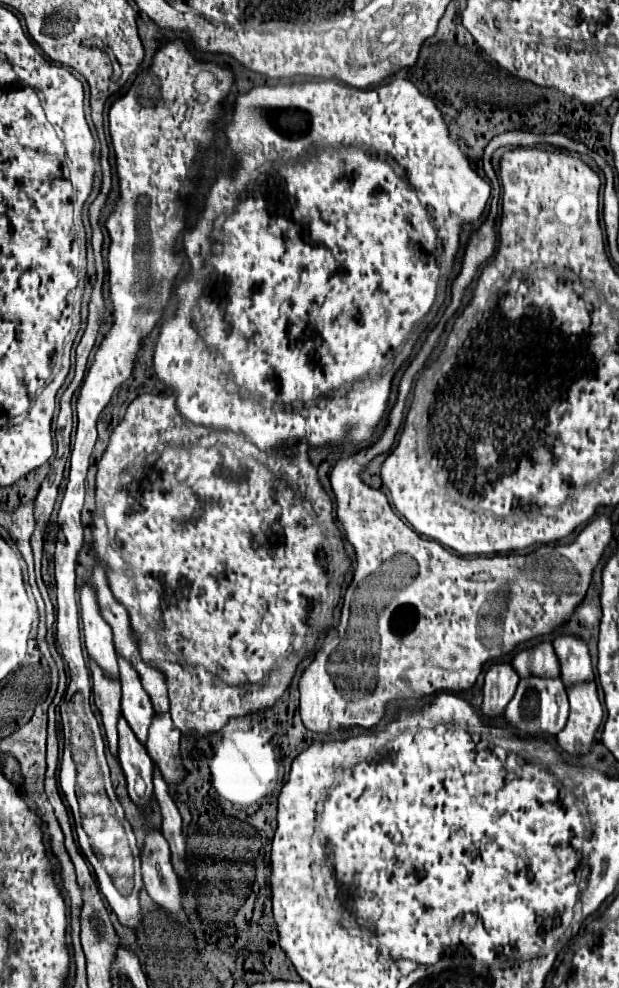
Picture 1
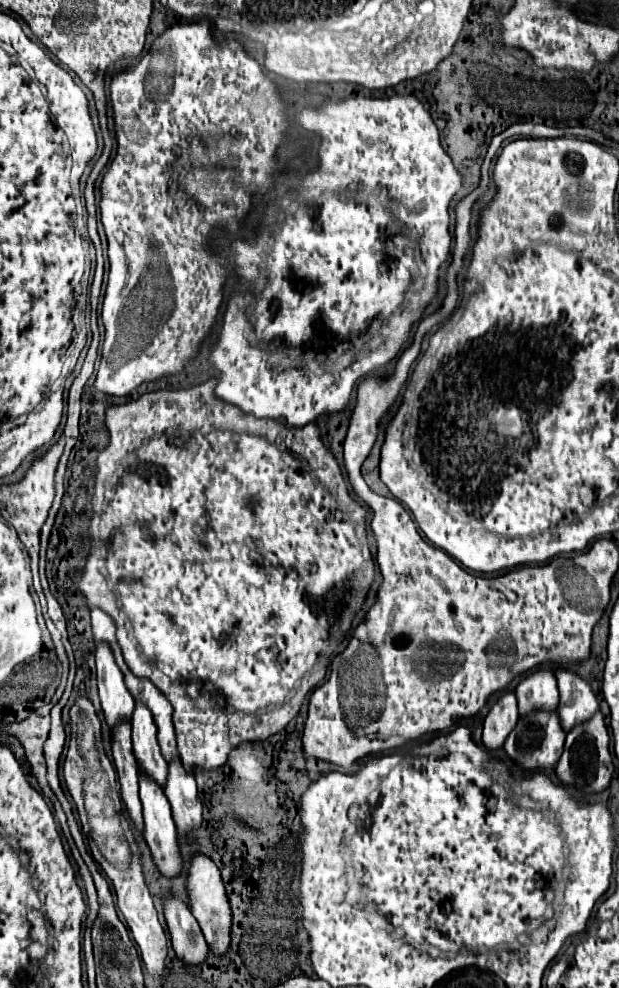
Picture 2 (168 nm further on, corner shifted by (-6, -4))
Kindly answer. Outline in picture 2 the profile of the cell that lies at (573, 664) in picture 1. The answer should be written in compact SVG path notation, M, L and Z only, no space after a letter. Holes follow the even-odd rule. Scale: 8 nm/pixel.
M558 671L558 691L560 691L560 703L558 703L558 719L564 731L570 731L572 727L590 721L590 717L598 711L598 701L592 691L592 687L578 677L572 671Z

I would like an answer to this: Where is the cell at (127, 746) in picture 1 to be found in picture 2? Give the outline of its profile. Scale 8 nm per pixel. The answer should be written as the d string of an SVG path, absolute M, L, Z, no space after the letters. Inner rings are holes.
M140 775L140 799L142 799L142 807L144 807L144 839L152 851L154 865L158 867L158 871L164 877L168 877L168 879L178 877L182 873L184 861L182 861L180 847L178 847L176 825L174 825L174 819L170 815L170 803L168 803L166 795L162 793L162 789L156 787L146 775Z

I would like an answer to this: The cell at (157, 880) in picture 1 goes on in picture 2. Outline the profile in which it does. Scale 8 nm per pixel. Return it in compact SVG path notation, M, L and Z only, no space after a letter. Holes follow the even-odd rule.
M166 899L164 917L168 923L172 949L176 957L186 965L202 965L208 957L208 945L200 931L198 921L190 913L190 909L178 899Z

